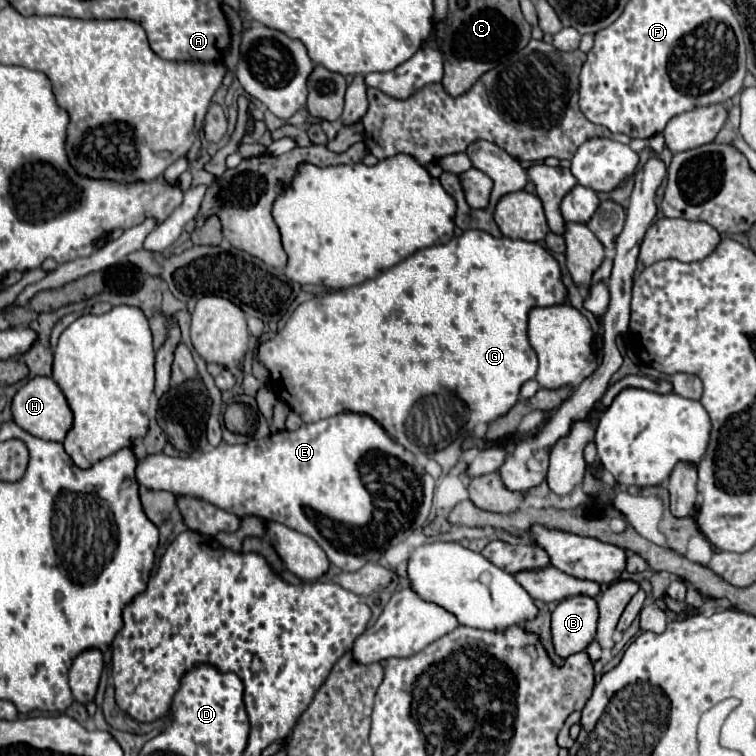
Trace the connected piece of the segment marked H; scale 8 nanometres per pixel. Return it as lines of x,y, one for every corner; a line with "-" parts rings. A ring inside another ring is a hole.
35,376
17,390
17,394
13,396
13,402
11,402
11,414
13,414
13,422
19,428
27,430
29,434
33,434
37,438
55,440
55,442
61,442
73,424
73,414
71,414
71,408
67,404
61,388
57,386
57,382
53,378
47,378
47,376

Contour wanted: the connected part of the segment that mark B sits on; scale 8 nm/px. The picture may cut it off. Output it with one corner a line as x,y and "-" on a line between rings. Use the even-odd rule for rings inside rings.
573,596
557,604
553,610
551,632
555,652
567,658
587,648
597,632
597,602
591,596

